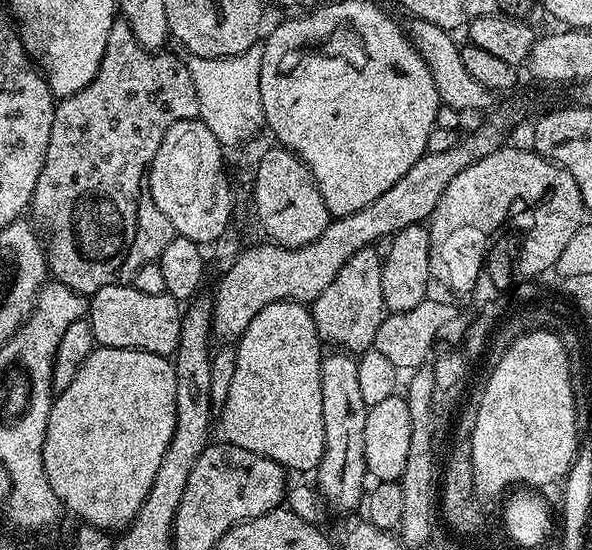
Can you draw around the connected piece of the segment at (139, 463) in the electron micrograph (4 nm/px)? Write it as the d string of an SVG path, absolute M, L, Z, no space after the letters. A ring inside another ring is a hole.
M98 346L80 364L80 372L76 372L76 380L68 384L68 388L57 391L56 397L50 404L50 415L48 416L48 428L42 445L44 456L44 472L48 476L48 484L52 484L52 492L62 501L63 507L70 510L79 519L79 523L95 526L97 530L107 532L121 532L129 526L130 521L140 512L140 504L148 496L152 488L152 480L156 480L156 472L160 469L160 460L164 460L164 452L168 452L172 432L176 428L176 372L173 361L165 354L153 354L143 350L129 350L128 348L108 348Z

